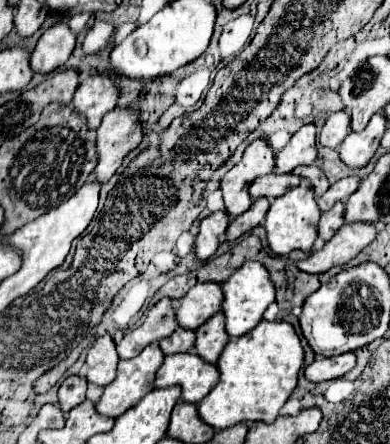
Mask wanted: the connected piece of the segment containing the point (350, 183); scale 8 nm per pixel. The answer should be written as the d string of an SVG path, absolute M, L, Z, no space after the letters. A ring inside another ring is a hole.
M344 177L344 179L338 179L334 185L330 185L330 189L318 197L318 207L322 211L328 211L334 207L336 201L346 201L360 185L360 177Z

